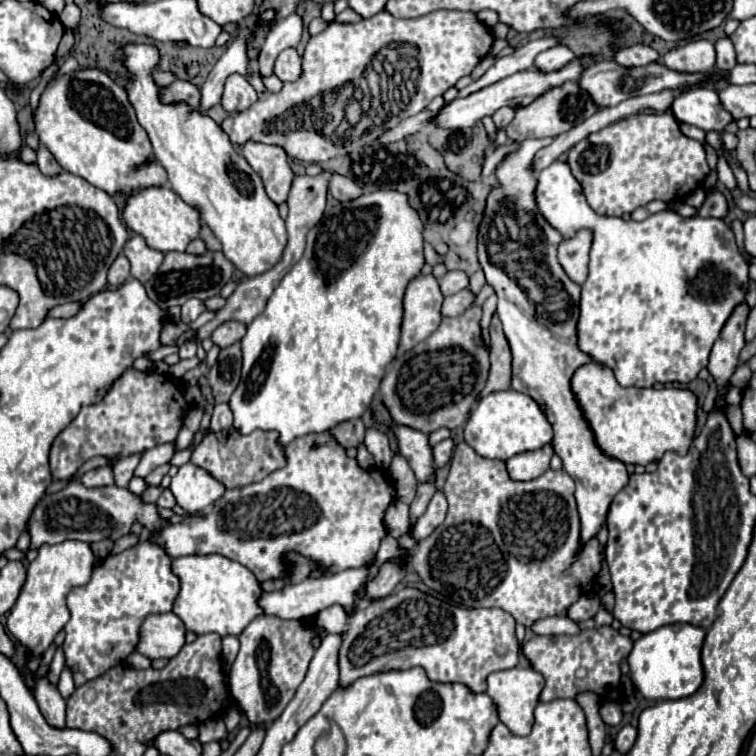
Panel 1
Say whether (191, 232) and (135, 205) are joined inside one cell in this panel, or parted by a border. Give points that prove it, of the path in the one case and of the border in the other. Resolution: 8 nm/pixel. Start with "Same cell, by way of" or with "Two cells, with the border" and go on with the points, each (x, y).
Same cell, by way of (159, 204)

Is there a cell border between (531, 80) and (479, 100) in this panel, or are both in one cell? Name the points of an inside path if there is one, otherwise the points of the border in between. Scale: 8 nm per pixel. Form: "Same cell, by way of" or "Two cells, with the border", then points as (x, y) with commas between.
Same cell, by way of (503, 85)

